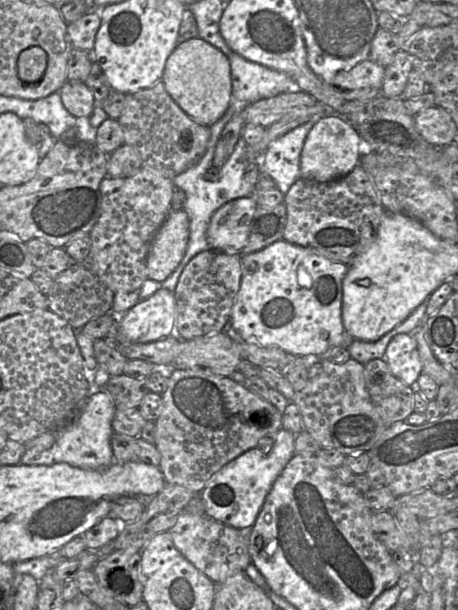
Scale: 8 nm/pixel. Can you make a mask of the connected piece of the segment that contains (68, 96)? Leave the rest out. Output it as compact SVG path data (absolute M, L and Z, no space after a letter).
M67 80L59 94L64 107L77 118L88 118L96 106L92 91L83 82Z

